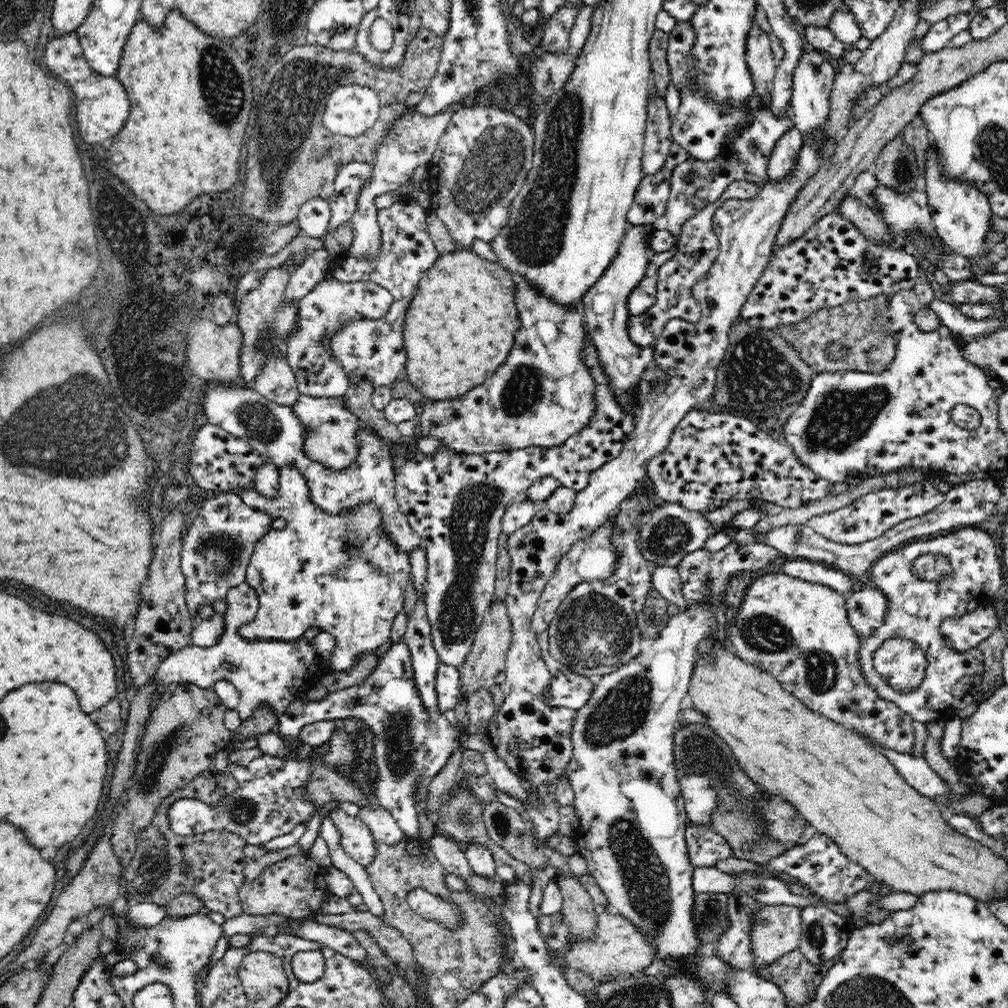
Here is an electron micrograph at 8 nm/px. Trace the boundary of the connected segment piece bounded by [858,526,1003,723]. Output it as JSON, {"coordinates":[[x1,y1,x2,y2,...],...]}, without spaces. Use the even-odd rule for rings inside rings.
{"coordinates":[[979,526,960,528,932,540,909,542,874,562,870,580,886,594,888,612,882,626,864,639,858,657,862,674,882,699,896,703,914,721,923,723,945,723,956,717,957,711,977,700,985,671,983,652,978,647,962,653,953,650,949,641,940,634,940,624,944,618,960,618,968,612,974,612,978,606,992,606,1002,588,1002,575,1002,559,996,552,996,544,988,532],[922,554,945,556,954,573,941,581,920,579,911,569,914,558],[890,638,906,638,925,654,925,673,915,689,902,692,894,689,874,667,874,652]]}

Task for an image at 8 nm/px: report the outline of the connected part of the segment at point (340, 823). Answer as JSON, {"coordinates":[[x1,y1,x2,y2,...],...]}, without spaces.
{"coordinates":[[337,808,330,816,342,840,342,849,358,865,366,866,375,858,378,844,360,817,346,814]]}

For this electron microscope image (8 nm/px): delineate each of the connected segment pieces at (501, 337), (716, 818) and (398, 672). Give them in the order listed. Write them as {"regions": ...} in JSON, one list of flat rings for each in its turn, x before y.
{"regions":[[[459,248,441,253,440,258,422,275,402,326,407,356,403,376,422,396,431,400,461,398,490,378,490,374,508,358,516,330,520,328,520,318,514,296,516,280,512,280,513,275,500,264,499,261,481,258,468,248]],[[678,723,673,739,673,766,678,780,682,774,702,774,710,778,710,785,713,785,717,794,717,809,710,814,712,828,730,844,733,857,766,865,788,852,789,848,785,844,777,842,768,834,769,822,760,819,758,800,766,790,742,770,730,745,716,731,710,729,710,726,700,726,697,723,686,726,679,726]],[[403,640,395,643,392,643,390,650,383,655,364,682,344,690,329,692,326,698,318,701,311,701,306,697,304,690,300,691,294,700,278,713,278,733,286,740,293,740,306,724,352,717,359,720,362,726,370,727,374,734,373,751,378,771,374,780,375,800,382,807,386,807,396,819,398,826,412,837,421,836,414,795,417,784,422,783,424,777,436,776,458,748,463,748,464,751,477,750,484,757,488,775,497,786,497,790,520,802,529,798,529,802,536,806,536,789,530,785,528,779,510,770,498,756,495,746,484,739,482,730,456,729,450,722,450,716,442,714,439,710,433,713,426,712,414,682,409,647]]]}

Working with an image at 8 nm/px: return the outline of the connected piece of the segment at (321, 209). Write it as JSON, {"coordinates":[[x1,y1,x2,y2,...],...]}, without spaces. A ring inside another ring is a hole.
{"coordinates":[[314,198,301,204,297,216,301,232,312,238,321,238,329,227,331,212,328,199]]}

